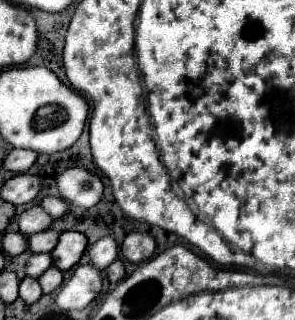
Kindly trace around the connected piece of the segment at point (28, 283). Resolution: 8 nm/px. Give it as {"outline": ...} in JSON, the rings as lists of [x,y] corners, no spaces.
{"outline":[[[26,276],[22,282],[20,282],[20,298],[26,302],[26,304],[34,304],[36,300],[40,300],[42,296],[42,288],[38,284],[36,278],[32,276]]]}

